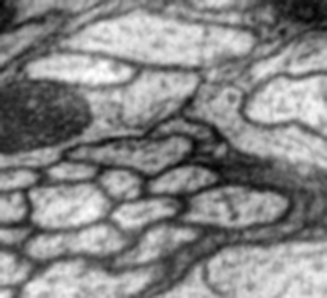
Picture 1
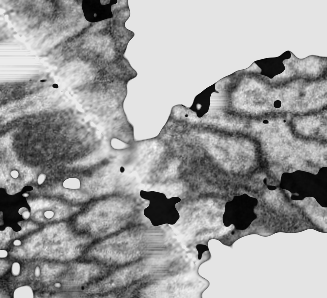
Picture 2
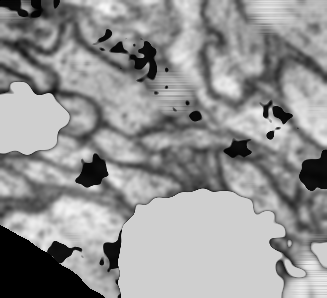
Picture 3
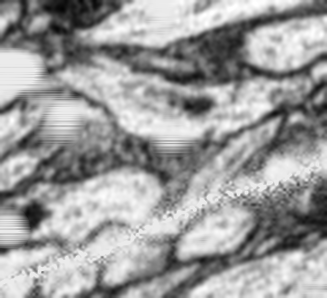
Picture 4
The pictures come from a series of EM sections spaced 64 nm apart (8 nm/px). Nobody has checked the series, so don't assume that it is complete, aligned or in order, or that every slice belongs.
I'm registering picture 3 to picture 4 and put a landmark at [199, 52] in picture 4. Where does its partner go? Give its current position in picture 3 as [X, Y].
[273, 56]

